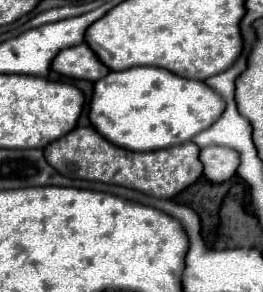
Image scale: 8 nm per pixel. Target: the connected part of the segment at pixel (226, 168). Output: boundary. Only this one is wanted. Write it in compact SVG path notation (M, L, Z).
M205 147L199 153L199 161L203 163L203 175L209 181L229 179L239 167L239 155L227 147Z

